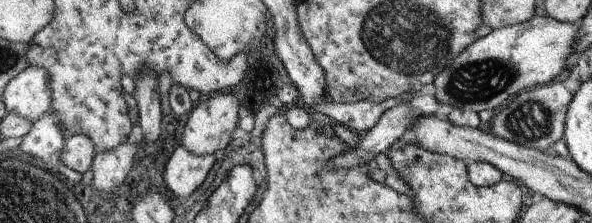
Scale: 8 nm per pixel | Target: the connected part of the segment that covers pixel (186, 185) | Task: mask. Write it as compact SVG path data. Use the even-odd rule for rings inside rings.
M177 147L165 165L163 181L167 190L174 196L187 197L191 195L207 177L211 167L215 165L215 155L189 155L185 147Z

